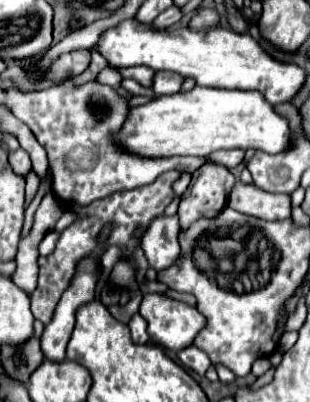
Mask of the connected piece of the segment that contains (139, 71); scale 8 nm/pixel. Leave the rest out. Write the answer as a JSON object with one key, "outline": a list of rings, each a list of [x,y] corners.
{"outline":[[[116,68],[124,78],[134,78],[136,82],[140,82],[142,86],[150,88],[150,80],[154,76],[154,70],[150,68]]]}

